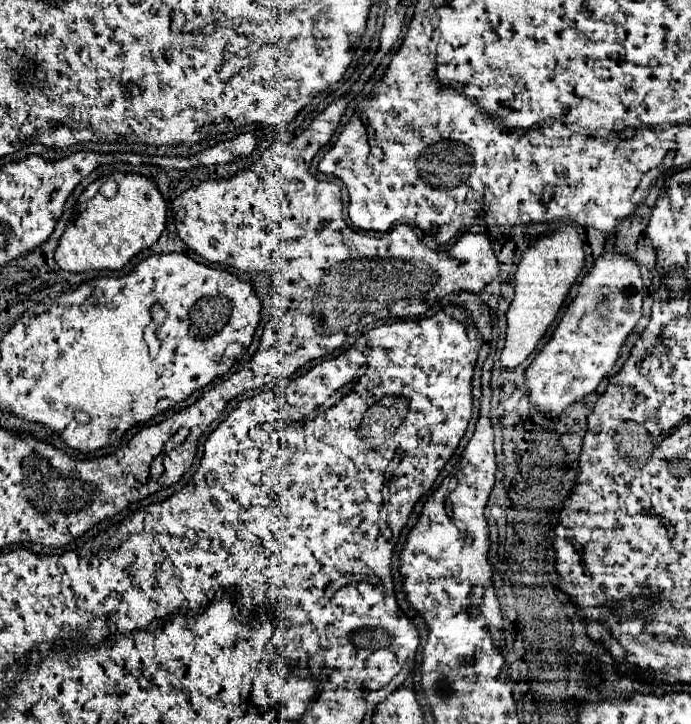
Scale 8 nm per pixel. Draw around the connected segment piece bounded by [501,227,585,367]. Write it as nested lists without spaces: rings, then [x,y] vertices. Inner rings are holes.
[[[565,227],[553,235],[537,239],[525,253],[515,273],[515,297],[507,309],[507,337],[501,351],[503,367],[519,367],[537,347],[555,315],[559,313],[571,285],[585,267],[583,241],[575,227]]]

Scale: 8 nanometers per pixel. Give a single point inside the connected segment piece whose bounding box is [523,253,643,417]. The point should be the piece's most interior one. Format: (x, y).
(584, 347)

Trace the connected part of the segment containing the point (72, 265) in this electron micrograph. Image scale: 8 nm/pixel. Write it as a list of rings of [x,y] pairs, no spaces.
[[[113,171],[111,177],[117,181],[119,191],[113,199],[103,199],[99,187],[109,175],[93,181],[77,201],[77,217],[69,223],[55,249],[55,263],[73,273],[81,271],[117,271],[141,249],[151,247],[165,229],[167,203],[161,197],[157,183],[139,173]]]

